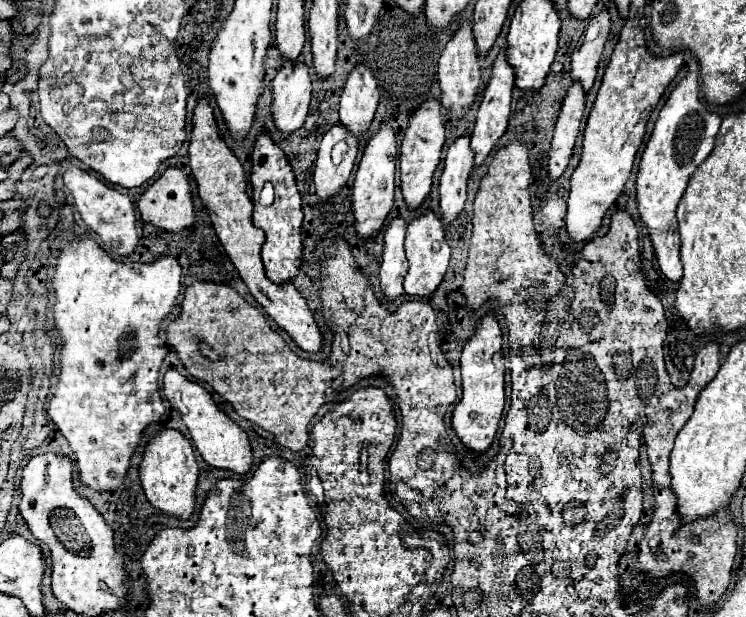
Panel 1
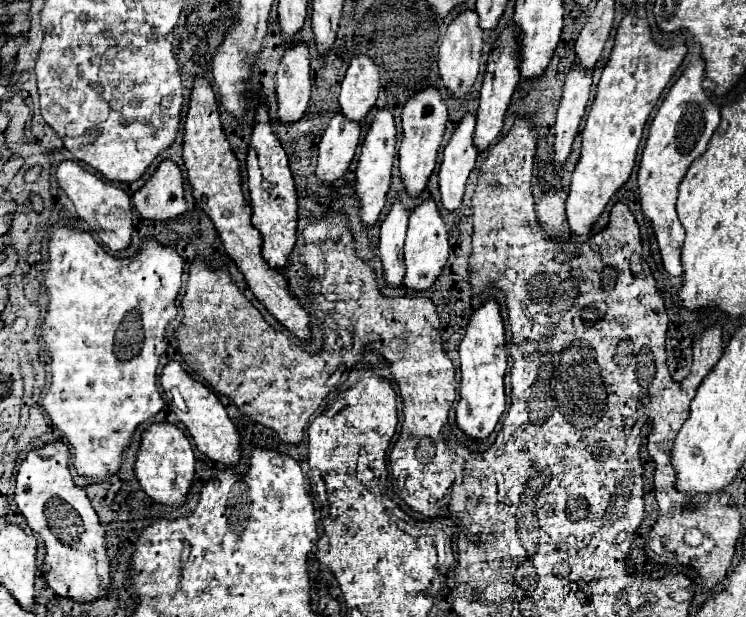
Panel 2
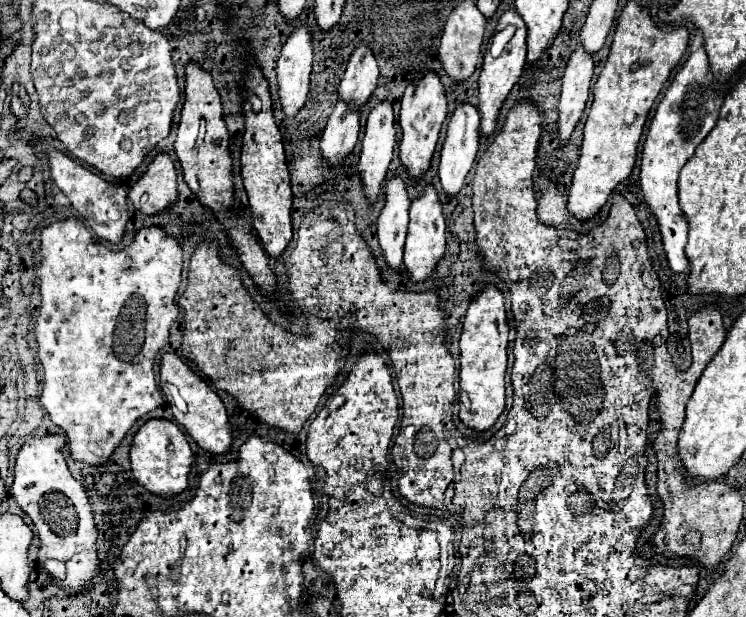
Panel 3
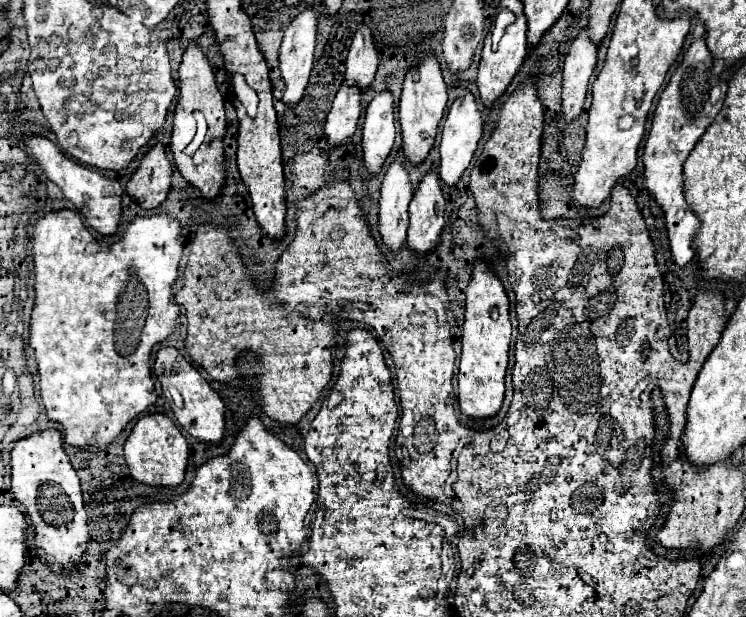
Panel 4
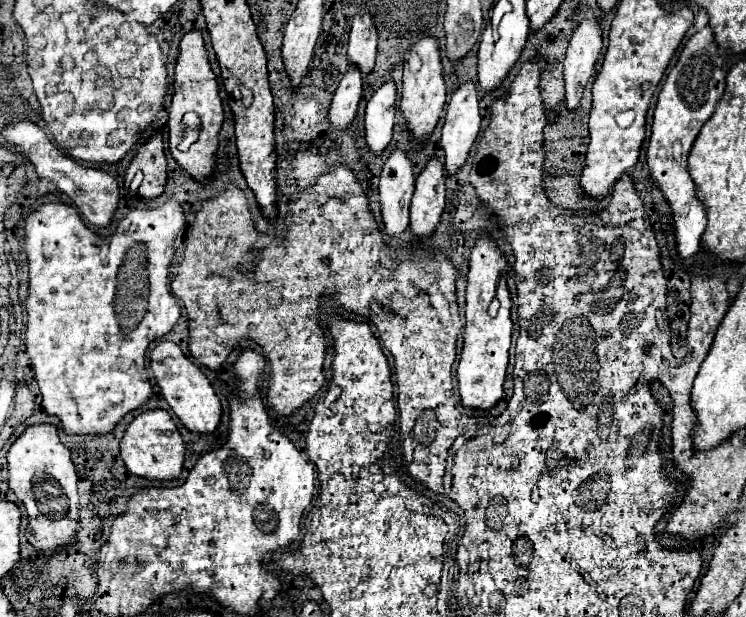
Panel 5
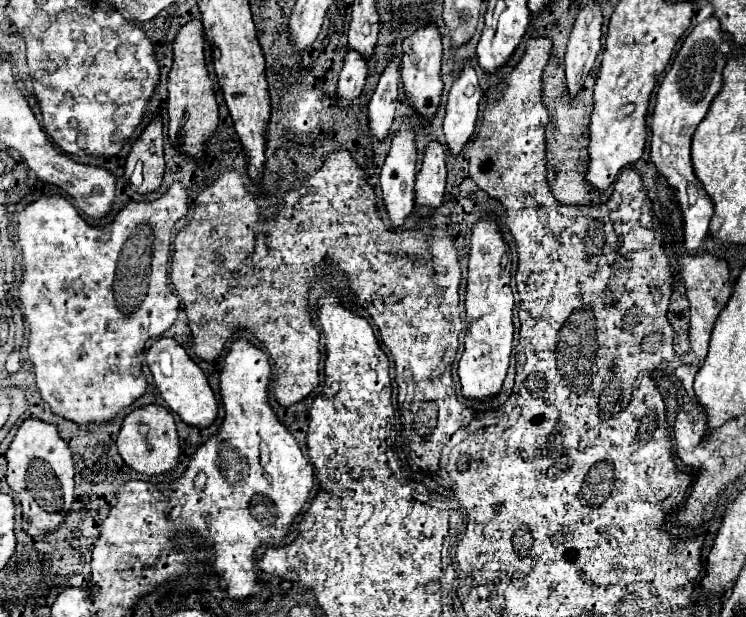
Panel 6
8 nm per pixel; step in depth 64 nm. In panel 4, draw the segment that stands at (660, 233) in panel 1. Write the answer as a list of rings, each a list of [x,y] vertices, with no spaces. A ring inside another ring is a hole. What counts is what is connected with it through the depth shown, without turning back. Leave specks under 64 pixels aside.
[[[704,38],[696,40],[684,54],[684,60],[672,74],[668,86],[660,94],[660,102],[656,106],[652,128],[644,144],[644,184],[652,200],[662,208],[666,232],[668,232],[668,244],[672,252],[672,260],[676,266],[684,268],[692,258],[694,250],[690,248],[692,236],[696,228],[700,226],[700,220],[696,214],[684,204],[684,182],[682,182],[682,164],[696,146],[696,142],[702,138],[706,128],[712,124],[716,114],[720,112],[726,96],[726,82],[716,72],[714,58],[710,56]]]

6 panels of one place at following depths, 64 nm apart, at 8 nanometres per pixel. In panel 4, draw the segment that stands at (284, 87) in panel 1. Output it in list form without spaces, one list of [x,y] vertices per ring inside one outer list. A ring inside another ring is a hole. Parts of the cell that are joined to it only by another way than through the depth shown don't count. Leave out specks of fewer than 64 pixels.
[[[304,8],[294,22],[286,28],[282,46],[280,46],[280,74],[284,80],[282,102],[288,108],[294,108],[302,98],[312,70],[316,44],[316,12]]]

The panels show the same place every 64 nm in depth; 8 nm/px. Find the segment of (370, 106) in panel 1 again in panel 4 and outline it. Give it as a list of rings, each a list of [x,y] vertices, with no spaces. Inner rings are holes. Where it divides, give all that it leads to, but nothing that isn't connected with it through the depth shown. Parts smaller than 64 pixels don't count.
[[[360,26],[356,30],[356,36],[354,36],[350,52],[348,52],[344,84],[366,90],[374,80],[376,68],[378,68],[378,54],[374,48],[372,34],[366,26]]]

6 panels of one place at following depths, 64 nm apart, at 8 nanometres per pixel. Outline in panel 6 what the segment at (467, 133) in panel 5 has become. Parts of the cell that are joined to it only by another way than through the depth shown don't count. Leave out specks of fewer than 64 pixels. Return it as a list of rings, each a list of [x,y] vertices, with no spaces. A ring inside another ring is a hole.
[[[466,62],[460,78],[454,82],[448,94],[446,104],[444,136],[446,136],[446,148],[452,152],[452,156],[458,156],[474,134],[480,98],[482,92],[478,86],[478,76],[470,66],[470,62]]]

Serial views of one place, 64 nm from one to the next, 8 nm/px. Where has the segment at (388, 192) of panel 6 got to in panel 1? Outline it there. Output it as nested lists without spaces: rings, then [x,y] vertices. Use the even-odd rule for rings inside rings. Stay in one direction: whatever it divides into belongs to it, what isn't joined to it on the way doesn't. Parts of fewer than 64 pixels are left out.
[[[402,218],[390,220],[384,232],[380,288],[388,300],[396,300],[404,294],[402,280],[408,272],[408,260],[404,256],[404,234],[406,234],[406,222]]]

